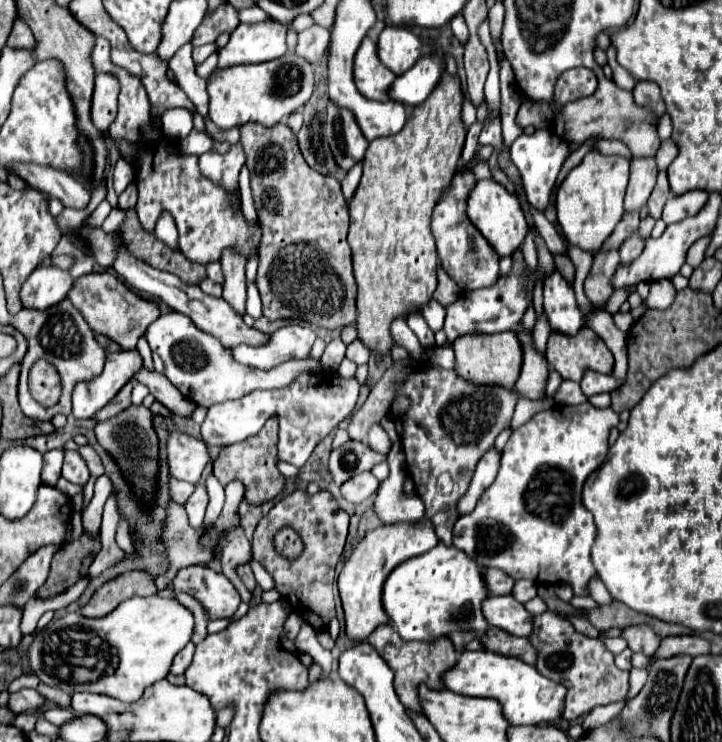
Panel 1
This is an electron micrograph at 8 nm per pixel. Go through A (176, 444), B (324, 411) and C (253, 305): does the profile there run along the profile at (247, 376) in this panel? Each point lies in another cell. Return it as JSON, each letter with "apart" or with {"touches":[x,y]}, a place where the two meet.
{"A":"apart","B":{"touches":[266,389]},"C":"apart"}

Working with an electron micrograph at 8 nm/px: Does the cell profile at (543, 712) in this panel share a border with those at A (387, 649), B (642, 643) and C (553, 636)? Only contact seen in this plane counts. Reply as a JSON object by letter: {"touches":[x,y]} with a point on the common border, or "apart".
{"A":{"touches":[446,670]},"B":"apart","C":{"touches":[547,677]}}

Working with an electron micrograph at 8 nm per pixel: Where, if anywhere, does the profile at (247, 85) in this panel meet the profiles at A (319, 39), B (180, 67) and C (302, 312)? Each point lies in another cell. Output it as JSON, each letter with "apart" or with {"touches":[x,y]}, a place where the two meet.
{"A":{"touches":[304,58]},"B":{"touches":[208,112]},"C":{"touches":[262,124]}}

